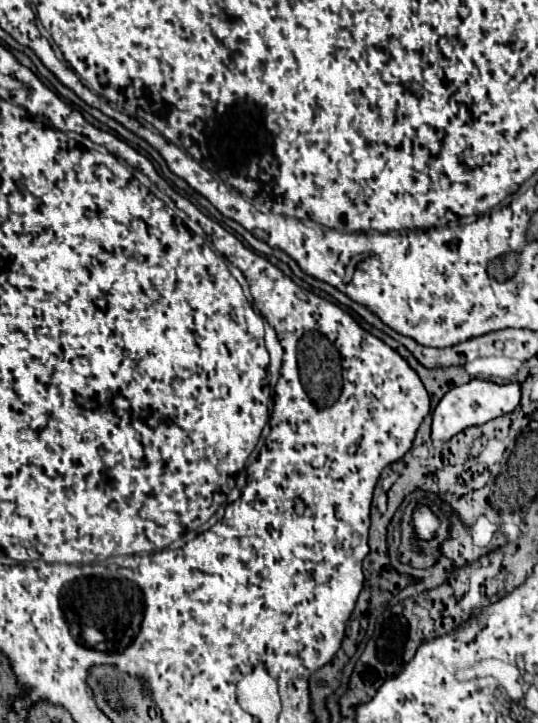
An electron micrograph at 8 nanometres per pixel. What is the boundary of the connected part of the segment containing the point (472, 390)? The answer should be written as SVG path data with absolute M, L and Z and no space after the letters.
M471 379L465 385L453 387L443 395L443 399L437 403L433 411L433 423L431 423L431 439L433 441L449 441L455 437L459 431L473 427L473 425L483 425L489 419L501 417L505 413L511 413L521 399L521 389L519 383L507 383L507 385L497 385L491 381L481 381L481 379Z

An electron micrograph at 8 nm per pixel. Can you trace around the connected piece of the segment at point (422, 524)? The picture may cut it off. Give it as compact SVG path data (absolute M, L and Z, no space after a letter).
M417 507L413 513L413 523L415 523L415 531L419 537L423 539L431 539L435 535L435 529L439 525L437 517L433 515L433 511L429 511L427 507Z

